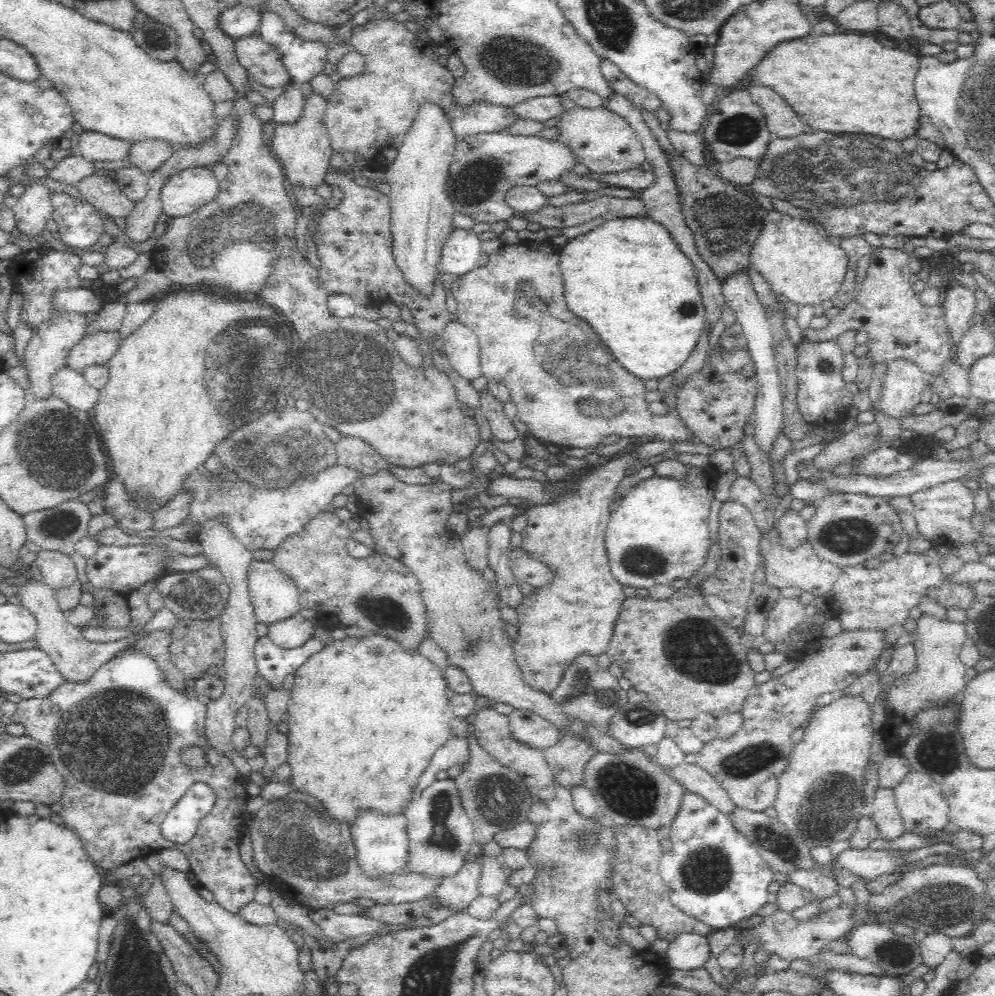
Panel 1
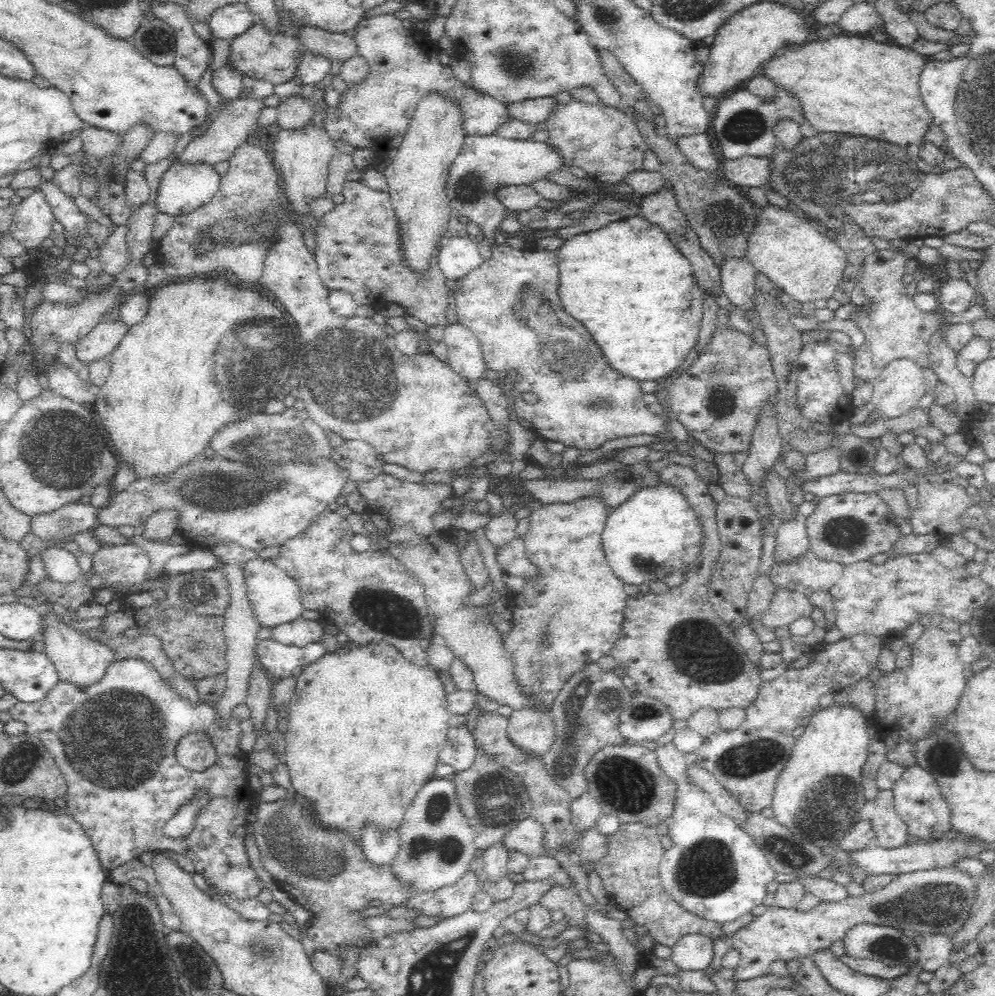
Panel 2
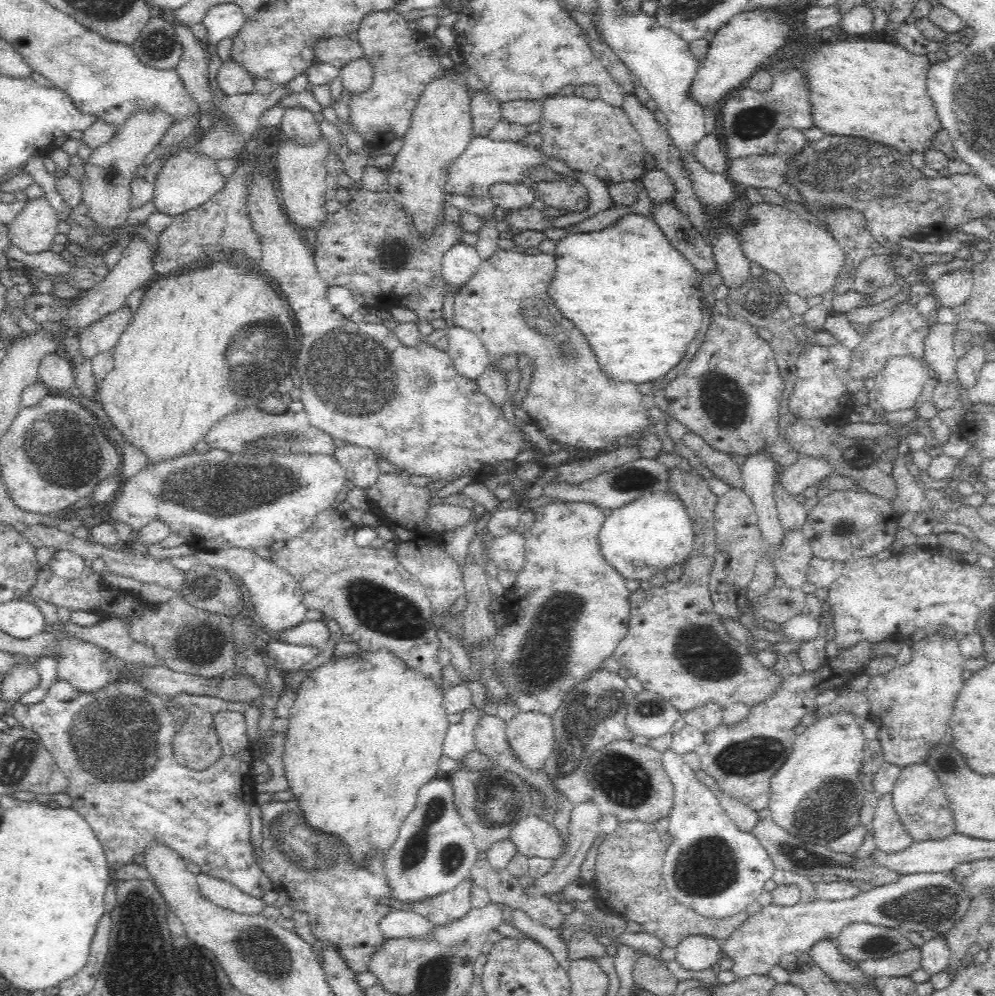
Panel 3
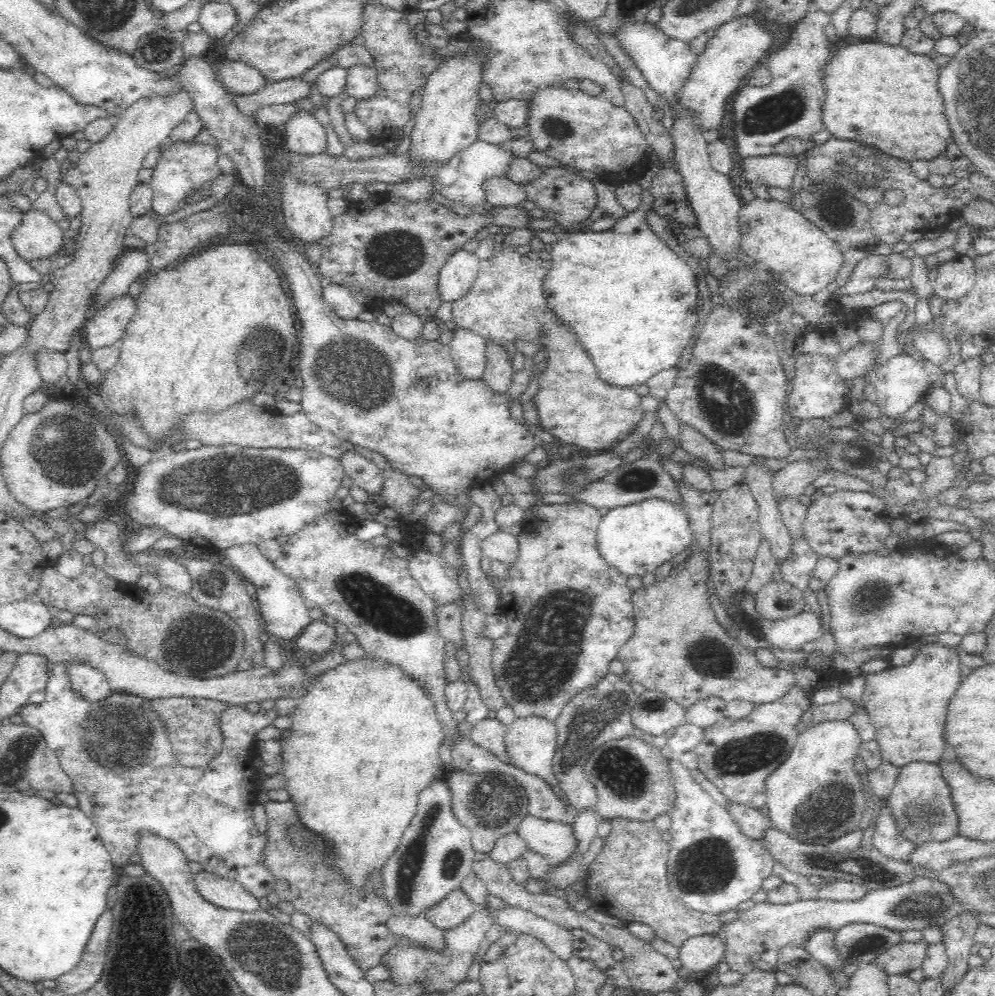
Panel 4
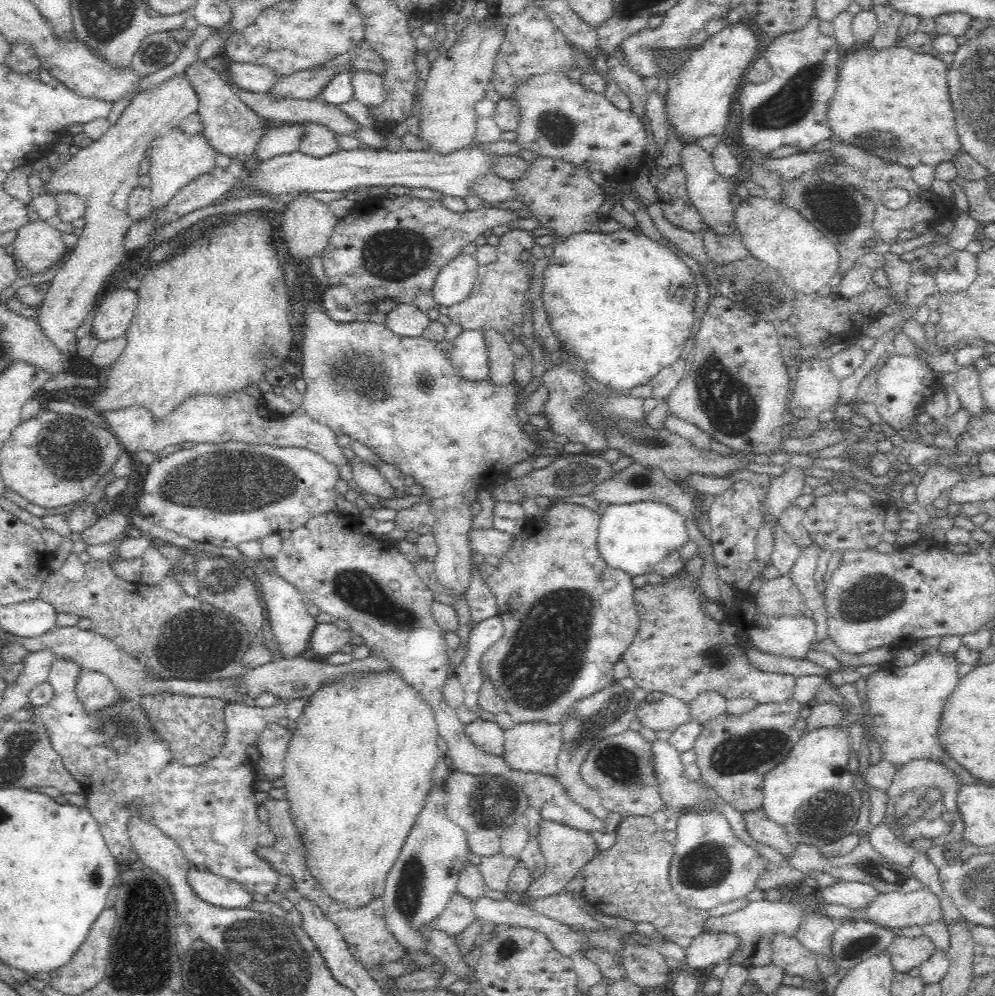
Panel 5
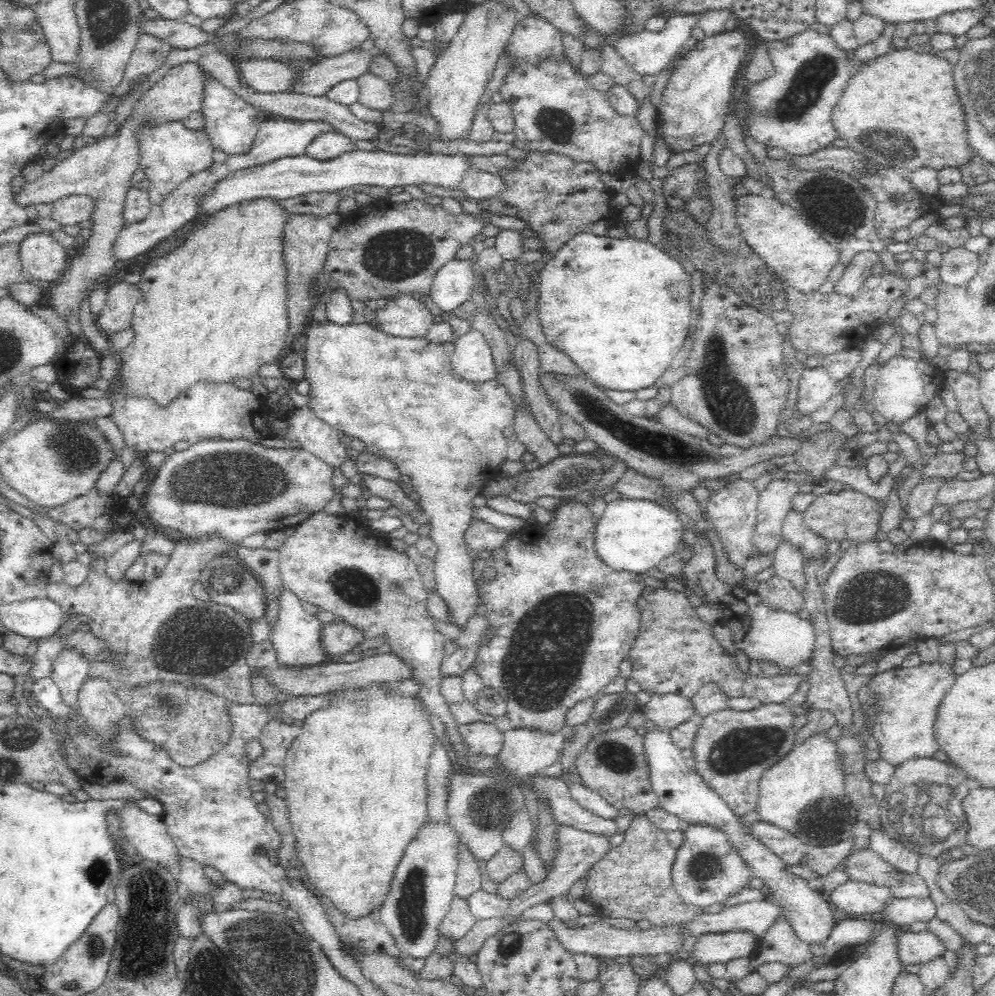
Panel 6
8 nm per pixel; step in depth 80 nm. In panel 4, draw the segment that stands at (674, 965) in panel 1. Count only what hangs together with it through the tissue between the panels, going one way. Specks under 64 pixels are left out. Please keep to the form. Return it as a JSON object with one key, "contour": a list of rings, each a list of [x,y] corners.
{"contour":[[[702,934],[688,938],[679,947],[679,959],[686,970],[692,972],[709,972],[722,959],[726,952],[726,939],[720,934]]]}

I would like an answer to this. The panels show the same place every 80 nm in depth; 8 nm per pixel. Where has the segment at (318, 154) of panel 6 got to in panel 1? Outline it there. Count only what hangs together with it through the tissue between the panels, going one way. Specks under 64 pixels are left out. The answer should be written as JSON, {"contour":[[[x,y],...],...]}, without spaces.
{"contour":[[[291,82],[284,87],[284,92],[271,104],[274,110],[273,120],[278,125],[296,124],[305,112],[306,97],[298,83]]]}

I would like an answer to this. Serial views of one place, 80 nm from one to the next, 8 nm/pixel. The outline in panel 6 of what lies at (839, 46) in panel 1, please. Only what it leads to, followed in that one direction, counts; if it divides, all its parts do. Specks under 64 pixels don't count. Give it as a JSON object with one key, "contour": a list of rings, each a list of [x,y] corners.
{"contour":[[[908,48],[890,50],[888,54],[884,54],[884,56],[876,58],[876,60],[872,60],[870,64],[866,62],[866,64],[860,66],[860,68],[854,67],[854,74],[852,74],[852,78],[850,78],[850,82],[848,82],[848,86],[846,86],[846,90],[844,90],[844,94],[842,94],[842,98],[840,98],[840,103],[833,111],[832,122],[834,123],[837,135],[846,140],[853,149],[861,152],[875,164],[885,168],[896,168],[900,171],[914,172],[914,170],[918,170],[918,168],[922,166],[933,168],[935,171],[942,170],[942,168],[946,168],[946,166],[952,166],[958,169],[962,168],[962,166],[968,166],[974,158],[978,157],[978,153],[976,153],[976,149],[972,147],[971,142],[968,141],[966,110],[962,105],[958,89],[956,89],[956,81],[954,81],[953,74],[953,65],[943,57],[936,56],[934,52],[920,54]]]}

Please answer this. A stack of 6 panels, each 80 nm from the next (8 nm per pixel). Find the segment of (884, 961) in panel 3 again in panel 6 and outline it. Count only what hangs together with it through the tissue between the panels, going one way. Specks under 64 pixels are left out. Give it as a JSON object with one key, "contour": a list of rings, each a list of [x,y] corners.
{"contour":[[[903,929],[899,937],[898,946],[900,959],[902,959],[904,966],[920,964],[942,957],[948,950],[946,944],[930,930],[908,932]]]}

